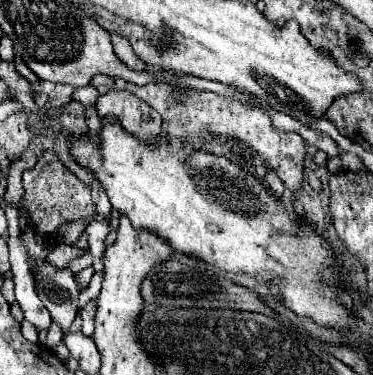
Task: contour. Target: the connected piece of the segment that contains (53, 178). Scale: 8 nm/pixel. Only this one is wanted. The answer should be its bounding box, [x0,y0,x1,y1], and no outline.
[22,150,94,236]

